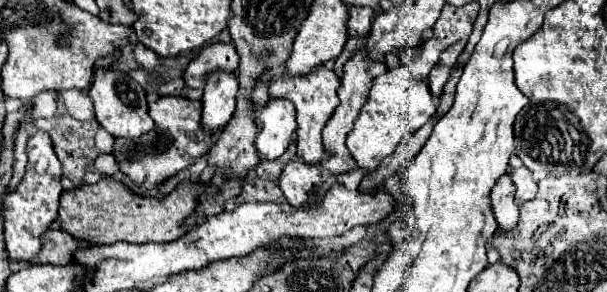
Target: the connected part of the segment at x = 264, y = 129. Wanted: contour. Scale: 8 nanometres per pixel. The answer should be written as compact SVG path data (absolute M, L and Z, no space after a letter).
M268 100L262 112L258 112L256 124L258 132L254 146L260 158L276 160L292 142L292 134L296 130L296 110L292 110L290 102Z

